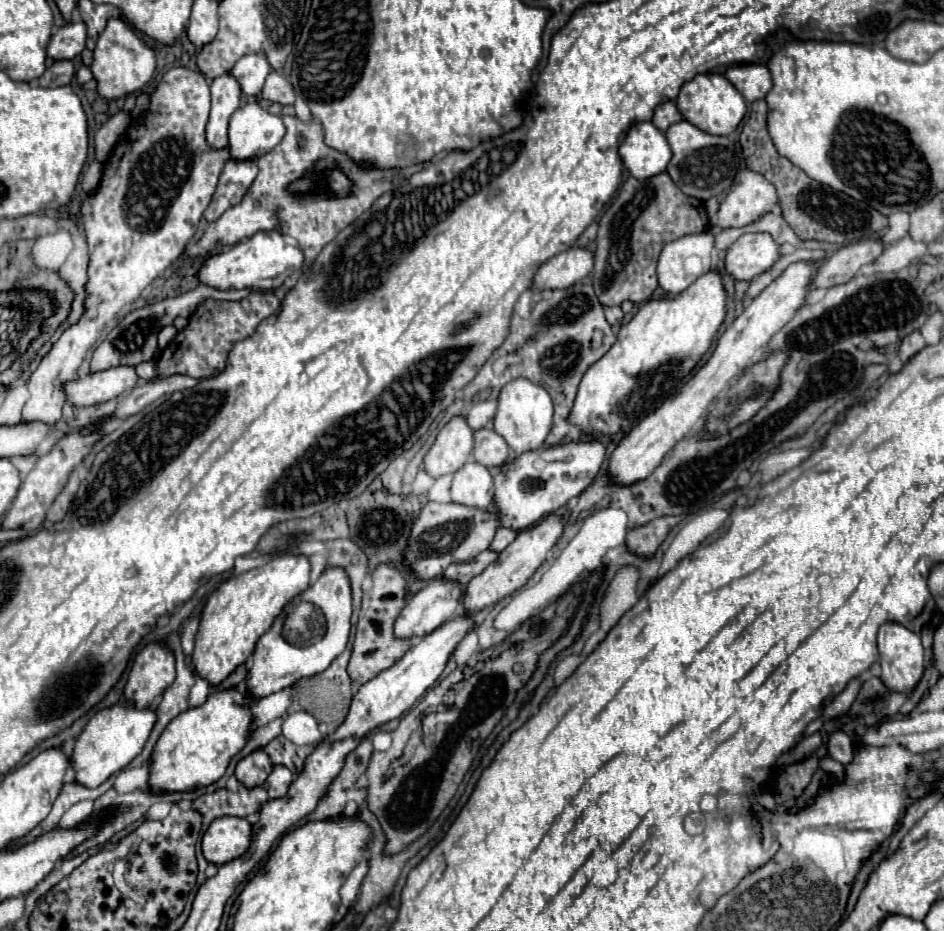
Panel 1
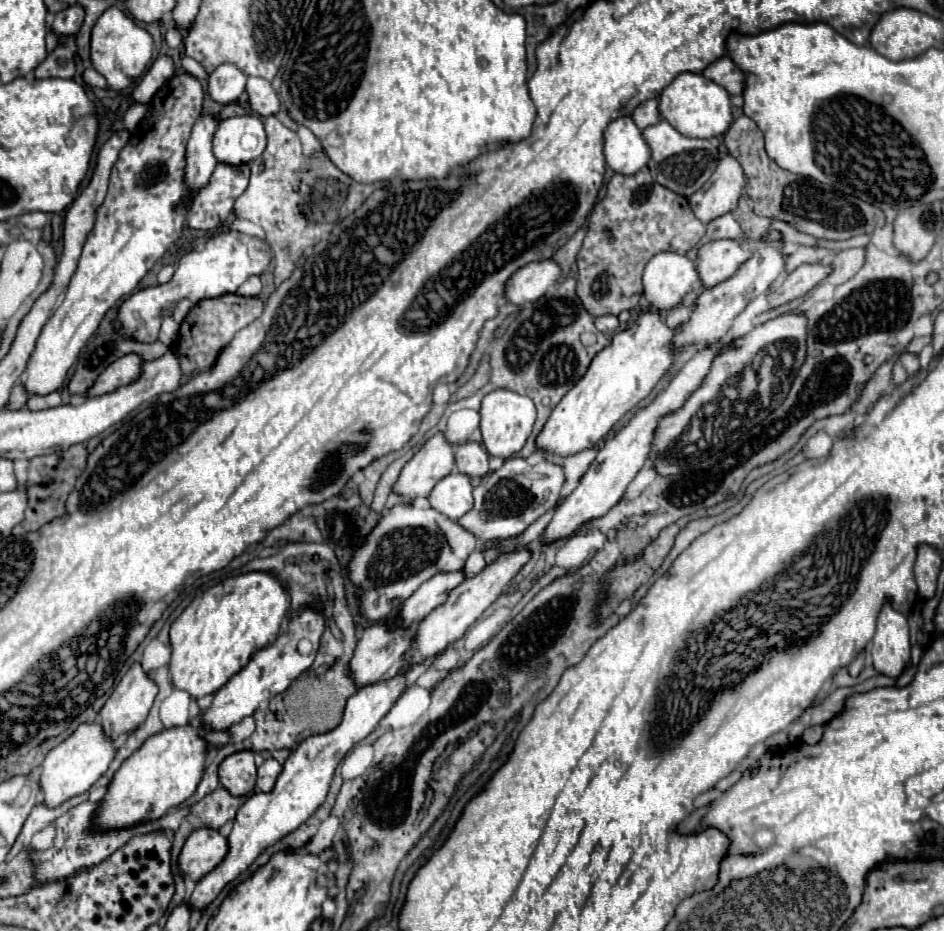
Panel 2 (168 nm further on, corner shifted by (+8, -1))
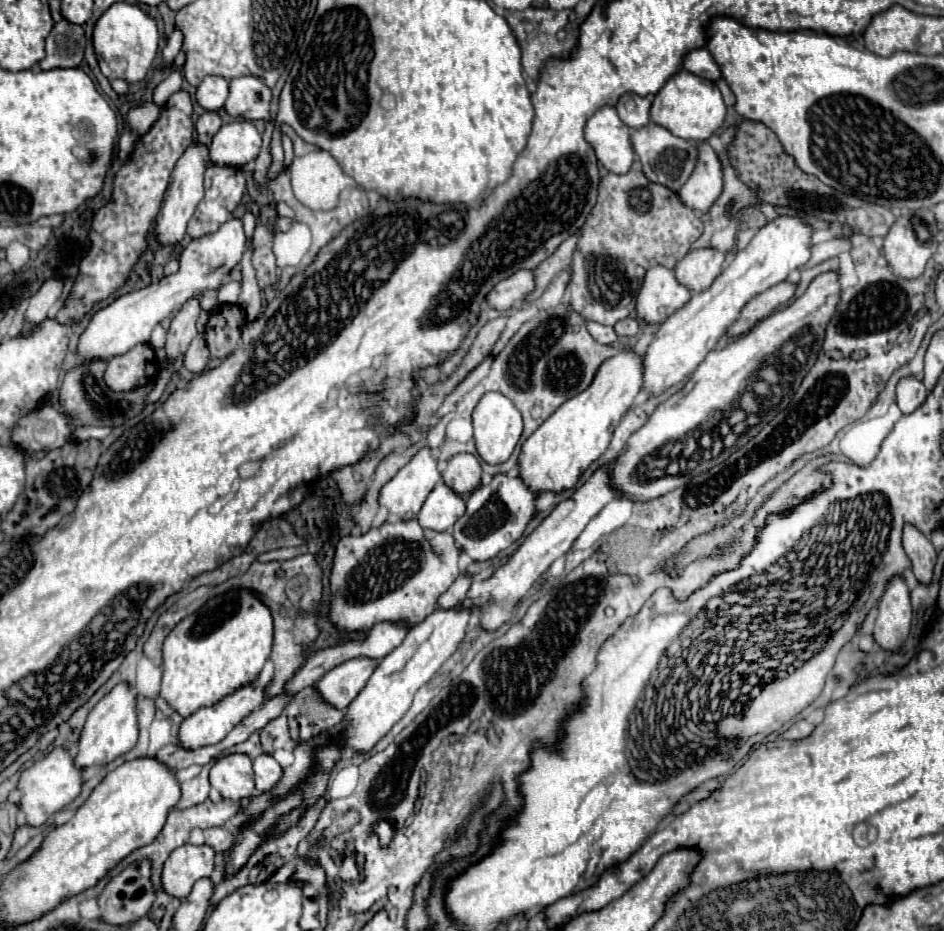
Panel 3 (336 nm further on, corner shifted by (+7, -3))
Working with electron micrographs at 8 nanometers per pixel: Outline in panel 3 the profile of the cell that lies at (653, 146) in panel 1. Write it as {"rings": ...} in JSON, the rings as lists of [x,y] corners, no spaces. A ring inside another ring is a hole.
{"rings":[[[605,106],[601,108],[585,126],[585,138],[587,142],[593,146],[599,162],[613,174],[625,174],[629,172],[629,168],[633,166],[635,160],[635,150],[631,144],[631,128],[627,124],[623,124],[615,112],[615,108]]]}

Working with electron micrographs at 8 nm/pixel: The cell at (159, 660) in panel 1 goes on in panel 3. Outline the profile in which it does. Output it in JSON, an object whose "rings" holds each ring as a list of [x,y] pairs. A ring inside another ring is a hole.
{"rings":[[[129,682],[117,684],[99,704],[91,710],[85,728],[81,732],[79,740],[79,752],[75,756],[77,766],[93,766],[99,762],[111,762],[117,756],[129,752],[139,736],[139,724],[137,724],[137,696],[133,694]]]}

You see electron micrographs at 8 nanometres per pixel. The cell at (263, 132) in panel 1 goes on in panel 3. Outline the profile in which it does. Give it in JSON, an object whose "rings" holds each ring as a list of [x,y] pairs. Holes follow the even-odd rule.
{"rings":[[[249,120],[223,124],[209,146],[211,162],[243,168],[261,152],[261,134]]]}

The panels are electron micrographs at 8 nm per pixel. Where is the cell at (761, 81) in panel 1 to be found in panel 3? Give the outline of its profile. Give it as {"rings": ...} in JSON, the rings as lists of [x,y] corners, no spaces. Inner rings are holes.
{"rings":[[[707,48],[689,52],[683,60],[683,68],[705,80],[711,80],[711,82],[717,82],[721,78],[721,68],[717,66],[717,62],[713,60],[713,56],[709,54]]]}

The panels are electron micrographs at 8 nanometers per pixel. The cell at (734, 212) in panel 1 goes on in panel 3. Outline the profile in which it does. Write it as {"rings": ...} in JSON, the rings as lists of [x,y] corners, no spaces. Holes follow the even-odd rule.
{"rings":[[[703,142],[699,146],[697,168],[685,186],[677,192],[681,202],[699,214],[705,214],[723,192],[723,164],[715,150]]]}

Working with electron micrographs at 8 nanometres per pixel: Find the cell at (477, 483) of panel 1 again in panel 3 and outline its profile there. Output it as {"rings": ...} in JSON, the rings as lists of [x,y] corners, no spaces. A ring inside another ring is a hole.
{"rings":[[[441,482],[427,496],[417,520],[423,528],[443,532],[443,530],[451,530],[453,524],[463,514],[465,514],[465,498]]]}

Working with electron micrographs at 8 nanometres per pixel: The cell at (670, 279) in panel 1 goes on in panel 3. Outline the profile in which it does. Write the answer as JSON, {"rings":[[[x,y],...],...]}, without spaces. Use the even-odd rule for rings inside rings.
{"rings":[[[653,266],[645,274],[637,296],[637,316],[649,324],[661,324],[689,298],[691,290],[675,278],[673,270]]]}

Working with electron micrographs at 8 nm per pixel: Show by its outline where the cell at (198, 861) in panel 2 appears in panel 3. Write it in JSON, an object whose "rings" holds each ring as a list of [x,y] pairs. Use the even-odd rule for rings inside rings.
{"rings":[[[183,844],[175,848],[163,866],[163,888],[185,898],[199,878],[209,878],[215,866],[215,850],[207,844]]]}

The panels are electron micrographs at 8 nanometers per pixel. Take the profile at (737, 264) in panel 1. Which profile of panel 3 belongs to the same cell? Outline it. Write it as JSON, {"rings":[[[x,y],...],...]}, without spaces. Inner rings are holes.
{"rings":[[[697,248],[689,250],[681,262],[675,266],[675,276],[681,284],[693,292],[705,292],[709,284],[723,272],[727,254],[715,248]]]}

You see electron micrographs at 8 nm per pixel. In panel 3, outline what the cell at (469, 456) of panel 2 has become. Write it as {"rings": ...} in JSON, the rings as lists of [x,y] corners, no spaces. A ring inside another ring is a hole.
{"rings":[[[457,454],[443,470],[443,482],[459,494],[473,492],[481,484],[481,464],[473,454]]]}

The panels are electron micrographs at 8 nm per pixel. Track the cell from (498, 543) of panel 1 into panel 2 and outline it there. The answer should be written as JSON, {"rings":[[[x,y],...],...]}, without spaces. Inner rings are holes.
{"rings":[[[472,552],[464,564],[464,574],[466,578],[472,578],[476,574],[480,574],[484,570],[486,562],[484,562],[484,554],[482,552]]]}

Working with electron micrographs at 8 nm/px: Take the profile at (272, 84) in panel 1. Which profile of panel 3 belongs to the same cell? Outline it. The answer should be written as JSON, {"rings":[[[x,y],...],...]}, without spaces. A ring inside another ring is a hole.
{"rings":[[[257,76],[233,78],[229,84],[229,98],[225,110],[243,120],[271,120],[269,114],[271,88]]]}

